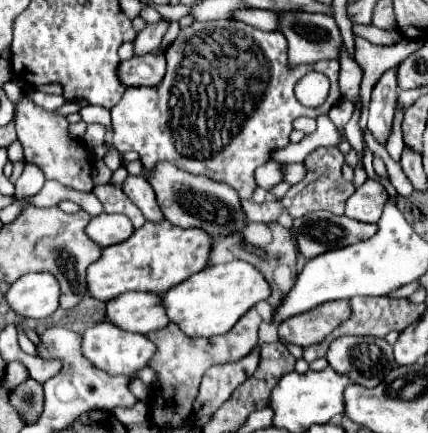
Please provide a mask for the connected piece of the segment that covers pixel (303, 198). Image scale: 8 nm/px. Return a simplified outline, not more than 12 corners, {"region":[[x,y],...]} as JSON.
{"region":[[339,149],[305,159],[305,179],[281,199],[291,217],[343,215],[355,191]]}

